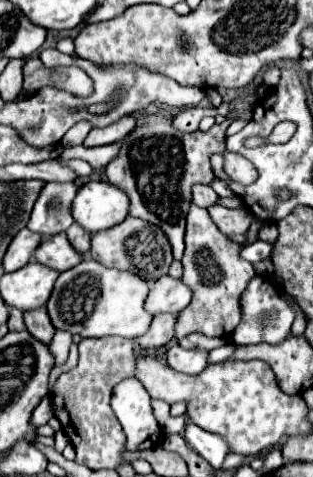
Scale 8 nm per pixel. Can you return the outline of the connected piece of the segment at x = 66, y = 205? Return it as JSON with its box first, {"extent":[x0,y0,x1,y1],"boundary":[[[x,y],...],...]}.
{"extent":[26,183,76,237],"boundary":[[[46,183],[26,227],[42,237],[66,231],[74,223],[74,219],[70,219],[70,203],[76,191],[76,183]]]}

